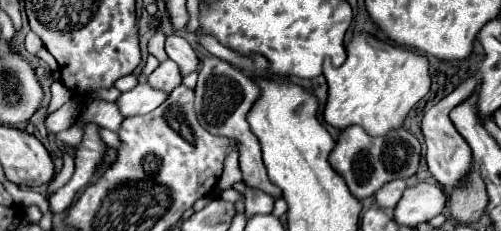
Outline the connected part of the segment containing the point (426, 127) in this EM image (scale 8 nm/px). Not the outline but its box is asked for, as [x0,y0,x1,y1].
[421,75,477,191]

